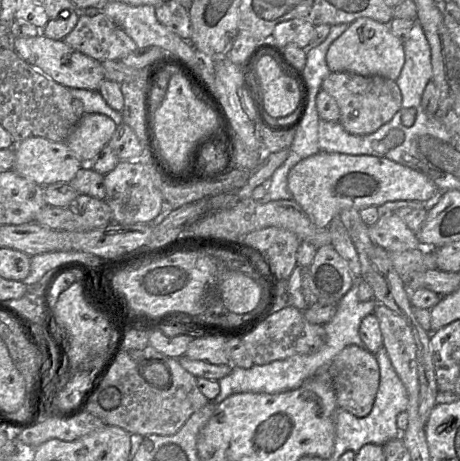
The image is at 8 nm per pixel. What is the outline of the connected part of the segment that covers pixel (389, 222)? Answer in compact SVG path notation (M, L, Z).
M395 214L379 218L376 224L369 226L369 236L378 246L391 252L403 252L413 249L434 250L423 246L416 233L408 228L404 221Z

